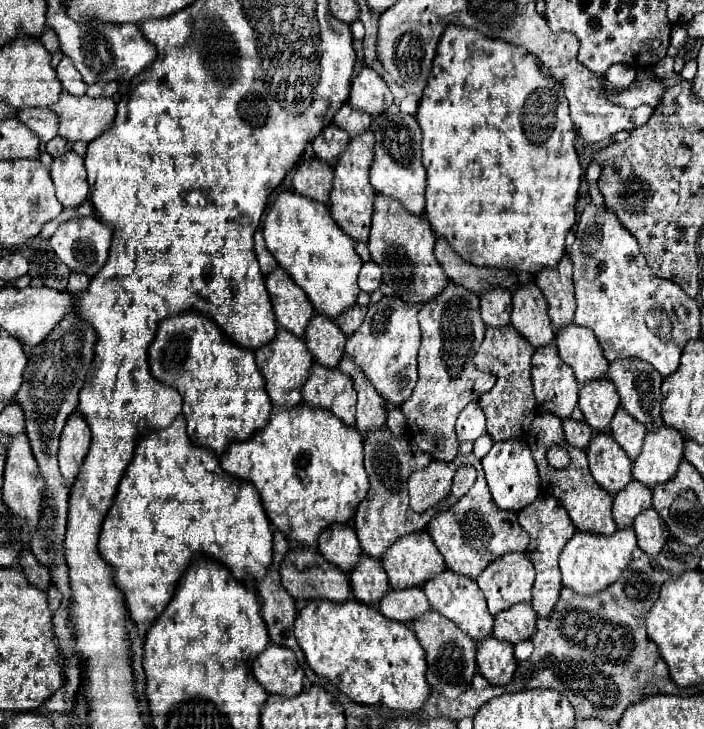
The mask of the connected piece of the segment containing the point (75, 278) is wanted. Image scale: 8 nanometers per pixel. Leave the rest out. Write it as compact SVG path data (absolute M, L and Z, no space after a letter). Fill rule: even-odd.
M72 274L70 280L68 280L68 288L66 290L70 294L78 294L78 292L82 292L88 286L88 282L90 282L88 276L84 276L84 274Z

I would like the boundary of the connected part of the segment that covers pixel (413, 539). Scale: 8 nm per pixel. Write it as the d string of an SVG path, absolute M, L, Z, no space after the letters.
M426 532L396 540L388 548L388 554L384 554L382 566L394 590L424 586L424 582L446 570L444 556Z

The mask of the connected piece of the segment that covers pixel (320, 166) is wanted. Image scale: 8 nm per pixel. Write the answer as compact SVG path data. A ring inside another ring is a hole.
M304 160L294 172L294 192L316 202L328 204L332 192L332 168L320 160Z

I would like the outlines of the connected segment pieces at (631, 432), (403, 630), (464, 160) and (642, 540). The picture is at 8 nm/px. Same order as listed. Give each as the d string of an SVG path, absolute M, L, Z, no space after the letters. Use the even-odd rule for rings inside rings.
M618 408L614 420L612 420L612 428L610 428L612 438L620 444L620 448L626 452L626 456L634 462L636 456L640 454L644 436L646 436L646 426L640 424L638 420L634 420L632 416L626 416L626 412L622 408Z
M312 600L298 612L294 632L308 666L318 676L324 676L334 686L338 686L352 702L418 712L430 696L430 686L426 682L426 654L418 644L414 632L404 624L396 624L394 620L384 618L380 610L368 604L362 604L358 600L348 600L344 604L334 604L330 600Z
M448 26L442 34L436 50L436 60L432 66L432 74L428 78L428 86L424 88L416 120L422 128L422 164L428 174L428 188L426 188L426 218L434 230L434 234L444 236L444 240L456 250L456 254L474 264L474 266L488 266L488 268L508 268L538 274L542 268L556 268L560 258L564 256L564 240L566 234L576 224L576 198L580 188L582 168L578 162L578 154L574 148L574 124L568 114L568 100L562 92L562 84L556 82L544 64L532 54L526 52L522 46L512 46L504 40L492 40L476 30L468 30L462 26Z
M648 508L636 516L634 532L638 538L638 546L648 556L656 556L664 548L670 536L664 520L660 520L660 514L654 508Z

